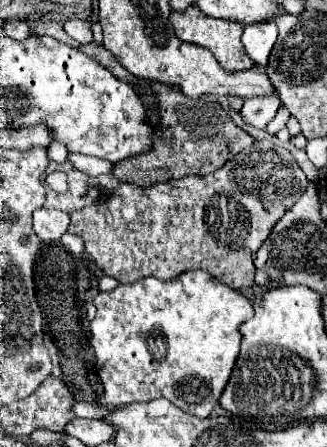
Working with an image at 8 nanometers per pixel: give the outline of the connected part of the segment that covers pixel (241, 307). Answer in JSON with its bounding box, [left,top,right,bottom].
[74,270,252,418]

